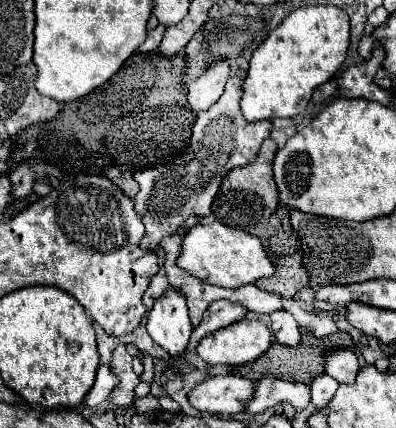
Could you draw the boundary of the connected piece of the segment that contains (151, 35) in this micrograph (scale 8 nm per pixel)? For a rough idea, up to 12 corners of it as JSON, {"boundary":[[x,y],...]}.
{"boundary":[[157,25],[147,33],[139,47],[143,53],[155,51],[161,43],[165,27]]}

